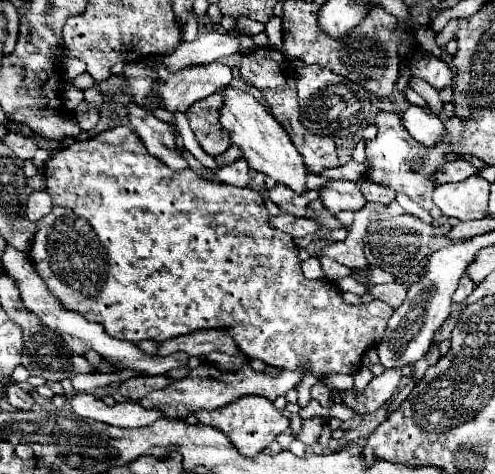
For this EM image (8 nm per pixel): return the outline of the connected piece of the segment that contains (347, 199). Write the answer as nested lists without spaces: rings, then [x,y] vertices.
[[[330,179],[320,191],[322,205],[332,213],[340,211],[356,212],[364,207],[366,199],[362,195],[358,185],[354,181],[342,181],[342,179]]]

